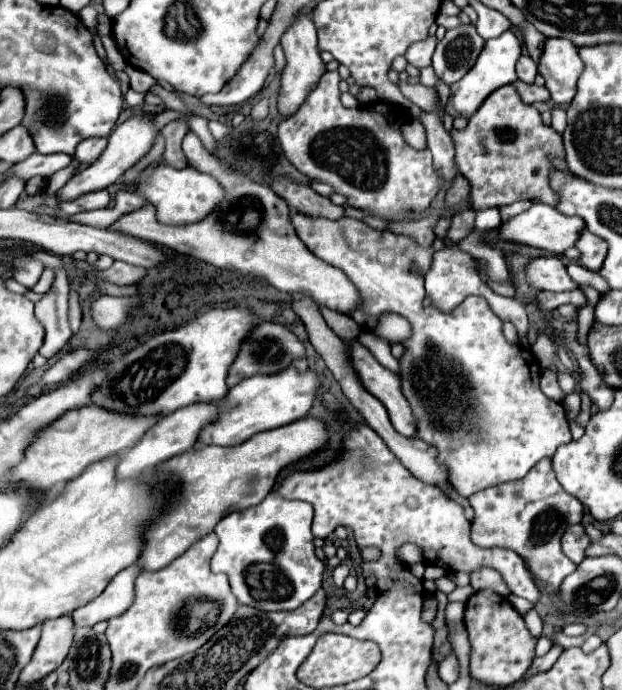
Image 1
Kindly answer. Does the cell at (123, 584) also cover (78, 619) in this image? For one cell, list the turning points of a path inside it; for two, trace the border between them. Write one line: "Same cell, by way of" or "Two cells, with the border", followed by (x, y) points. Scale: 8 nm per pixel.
Same cell, by way of (105, 607)

